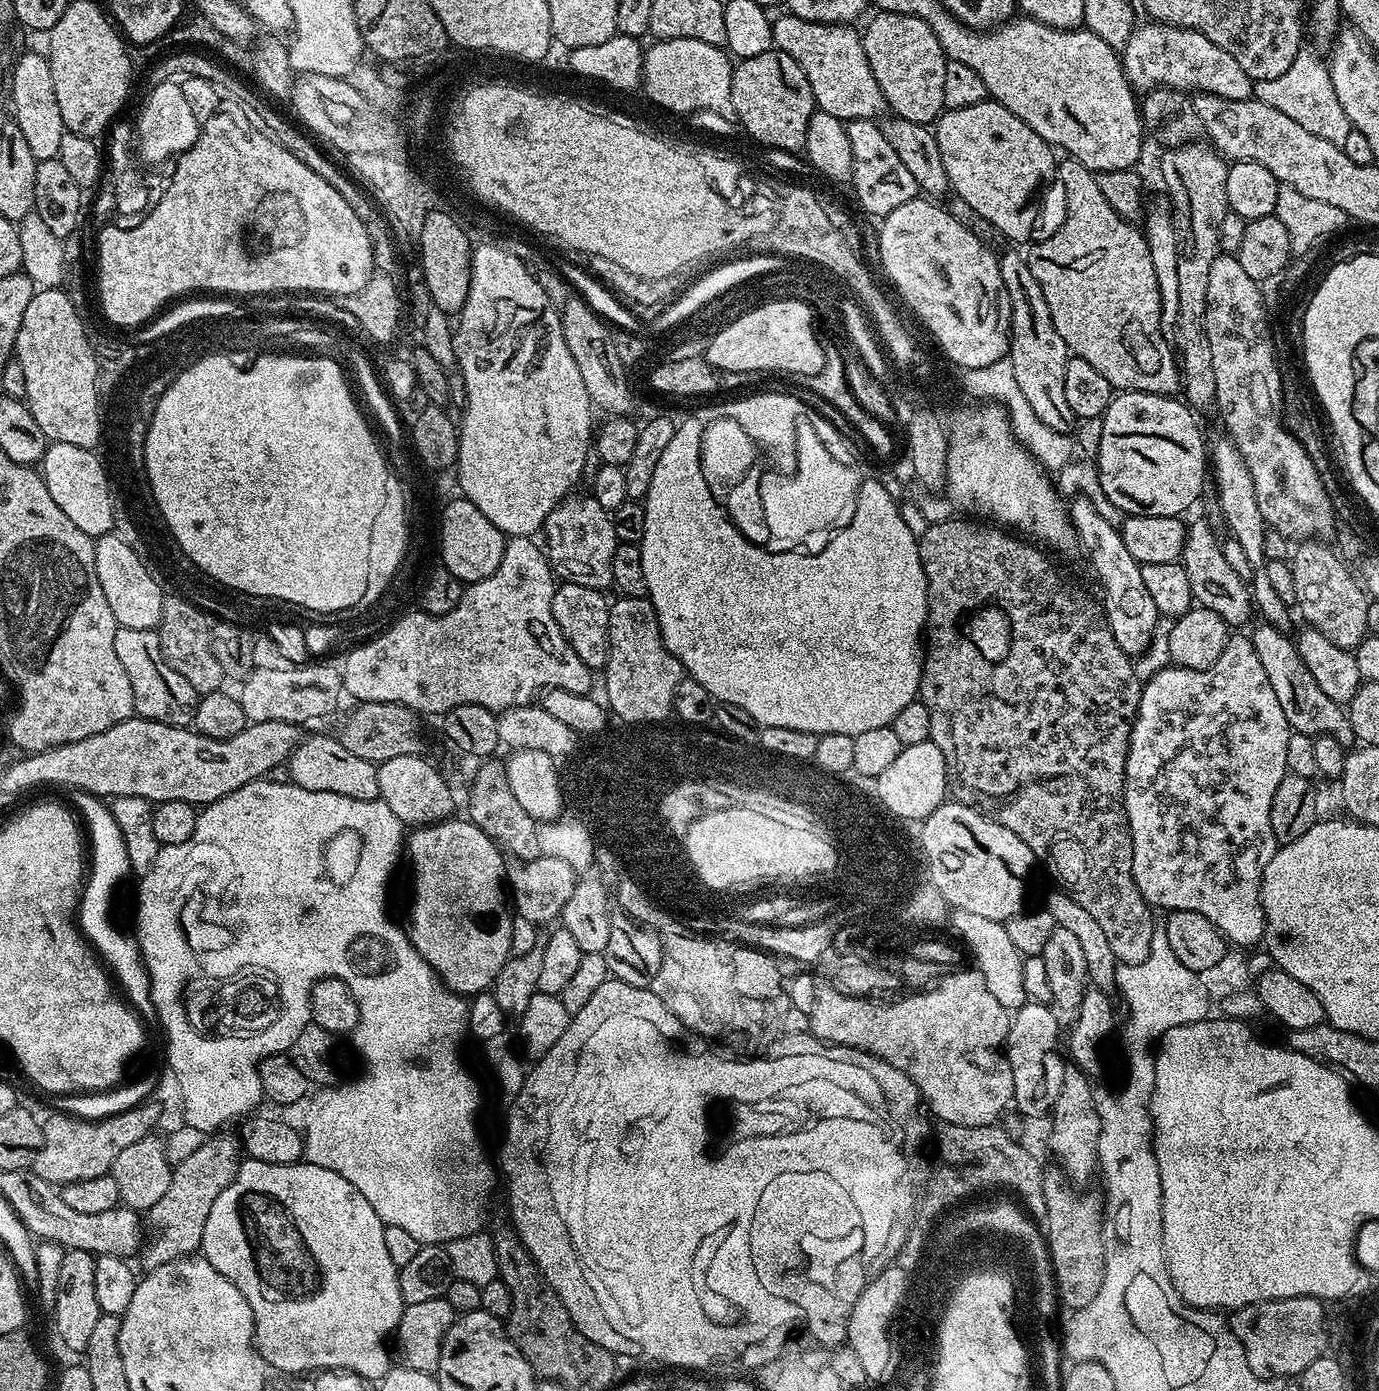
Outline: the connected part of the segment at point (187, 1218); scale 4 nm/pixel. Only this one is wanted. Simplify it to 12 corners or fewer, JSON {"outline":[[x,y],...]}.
{"outline":[[209,1135],[152,1202],[145,1269],[200,1248],[238,1167],[237,1137]]}

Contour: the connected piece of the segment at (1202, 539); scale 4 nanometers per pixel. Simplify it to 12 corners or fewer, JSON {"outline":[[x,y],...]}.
{"outline":[[1204,520],[1187,525],[1193,601],[1229,626],[1254,616],[1249,585]]}

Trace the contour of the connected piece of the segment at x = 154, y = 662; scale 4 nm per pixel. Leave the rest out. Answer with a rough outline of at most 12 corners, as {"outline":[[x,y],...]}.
{"outline":[[117,627],[135,715],[188,726],[197,692],[156,630]]}

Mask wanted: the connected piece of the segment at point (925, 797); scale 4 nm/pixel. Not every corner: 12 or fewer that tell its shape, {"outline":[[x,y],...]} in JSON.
{"outline":[[930,739],[904,746],[876,788],[885,813],[921,822],[949,795]]}

